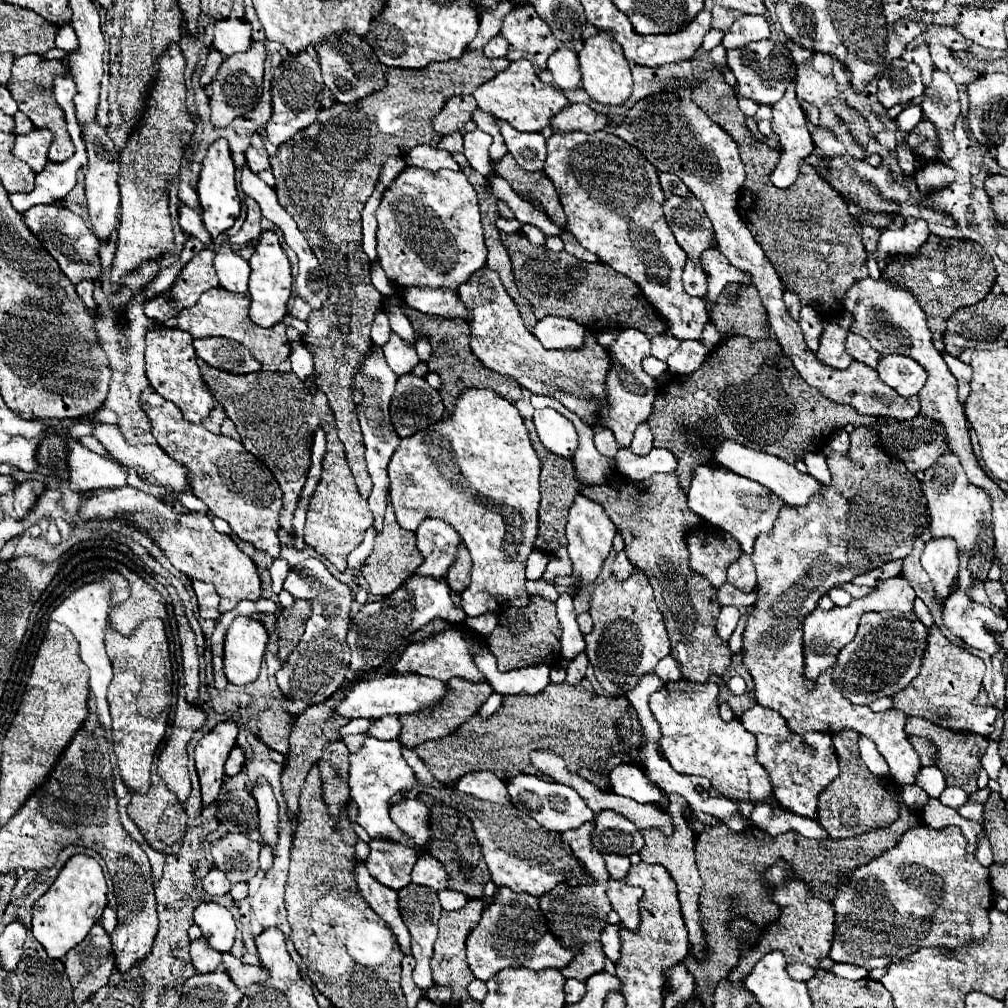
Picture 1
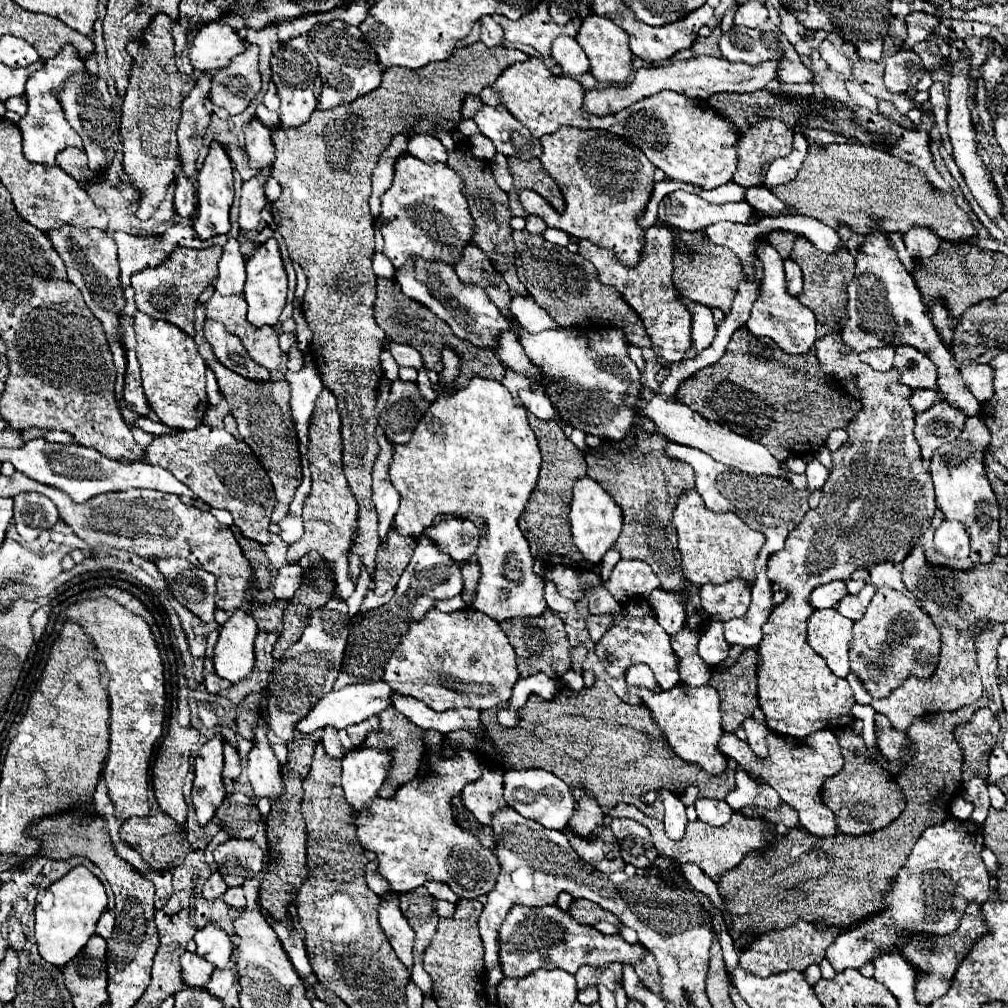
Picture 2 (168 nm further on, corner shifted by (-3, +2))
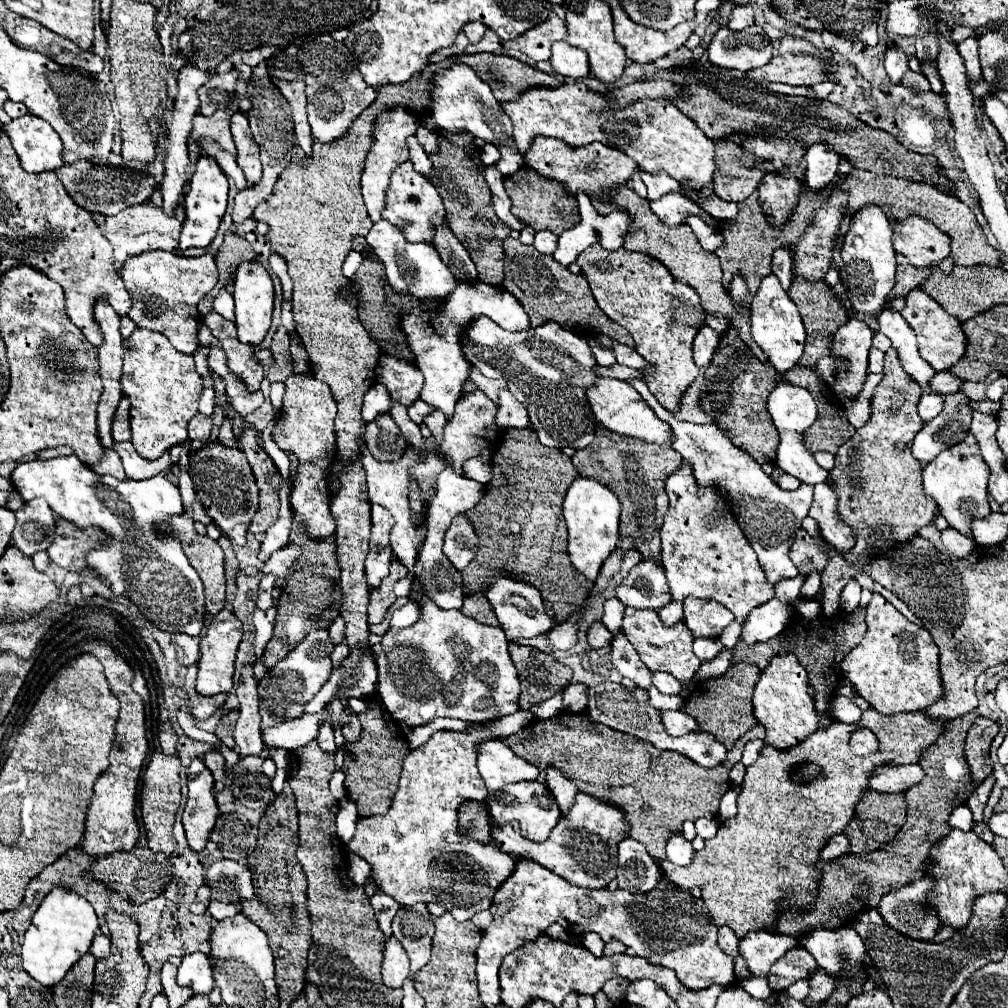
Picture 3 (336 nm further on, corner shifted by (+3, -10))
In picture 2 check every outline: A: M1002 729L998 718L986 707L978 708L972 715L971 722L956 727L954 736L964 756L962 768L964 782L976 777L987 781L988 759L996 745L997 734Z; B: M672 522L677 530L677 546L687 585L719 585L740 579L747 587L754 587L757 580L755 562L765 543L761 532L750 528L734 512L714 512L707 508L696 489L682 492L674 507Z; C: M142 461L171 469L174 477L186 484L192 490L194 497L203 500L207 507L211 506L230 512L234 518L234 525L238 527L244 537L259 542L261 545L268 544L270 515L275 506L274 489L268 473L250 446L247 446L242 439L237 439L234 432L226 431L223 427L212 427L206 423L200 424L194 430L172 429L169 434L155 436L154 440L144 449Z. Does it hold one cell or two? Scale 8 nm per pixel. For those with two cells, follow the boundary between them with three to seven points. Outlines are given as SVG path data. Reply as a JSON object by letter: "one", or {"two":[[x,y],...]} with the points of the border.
{"A":"one","B":"one","C":"one"}

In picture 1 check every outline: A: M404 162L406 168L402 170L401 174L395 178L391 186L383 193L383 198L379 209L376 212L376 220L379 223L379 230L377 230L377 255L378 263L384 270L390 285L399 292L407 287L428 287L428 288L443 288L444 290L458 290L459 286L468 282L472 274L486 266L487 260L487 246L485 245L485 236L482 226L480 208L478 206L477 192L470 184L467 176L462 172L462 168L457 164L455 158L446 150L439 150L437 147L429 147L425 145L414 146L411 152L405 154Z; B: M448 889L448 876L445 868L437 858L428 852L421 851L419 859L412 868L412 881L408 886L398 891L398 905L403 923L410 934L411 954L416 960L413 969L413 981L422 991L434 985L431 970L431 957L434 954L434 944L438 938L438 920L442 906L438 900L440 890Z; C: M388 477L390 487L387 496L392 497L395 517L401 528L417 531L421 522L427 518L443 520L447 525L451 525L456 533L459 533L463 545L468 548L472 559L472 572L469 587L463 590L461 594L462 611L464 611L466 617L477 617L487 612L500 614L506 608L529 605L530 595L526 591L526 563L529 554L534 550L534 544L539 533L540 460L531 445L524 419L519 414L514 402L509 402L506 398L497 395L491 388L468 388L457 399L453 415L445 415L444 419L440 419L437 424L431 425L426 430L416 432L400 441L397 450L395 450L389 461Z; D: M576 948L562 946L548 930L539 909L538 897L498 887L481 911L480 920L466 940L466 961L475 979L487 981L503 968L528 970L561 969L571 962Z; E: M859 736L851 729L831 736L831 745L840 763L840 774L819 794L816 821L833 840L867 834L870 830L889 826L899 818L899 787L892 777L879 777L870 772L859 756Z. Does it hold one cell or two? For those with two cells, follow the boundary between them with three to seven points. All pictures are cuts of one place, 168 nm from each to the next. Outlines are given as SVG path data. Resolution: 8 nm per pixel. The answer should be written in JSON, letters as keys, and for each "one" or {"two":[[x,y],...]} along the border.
{"A":{"two":[[406,166],[423,167],[432,172],[443,169],[461,171]]},"B":{"two":[[412,882],[432,887],[438,892]]},"C":"one","D":"one","E":"one"}

